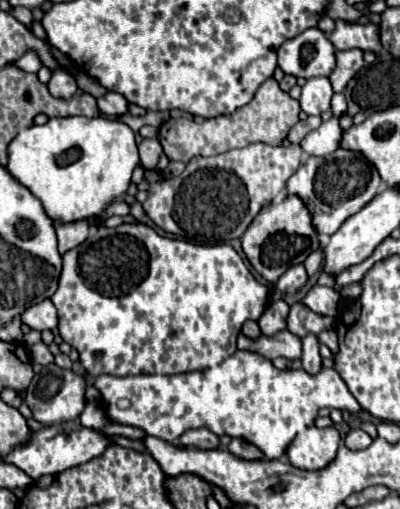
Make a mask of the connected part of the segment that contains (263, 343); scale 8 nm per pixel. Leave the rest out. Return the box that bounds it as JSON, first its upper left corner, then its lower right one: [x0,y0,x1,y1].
[237,329,301,359]

